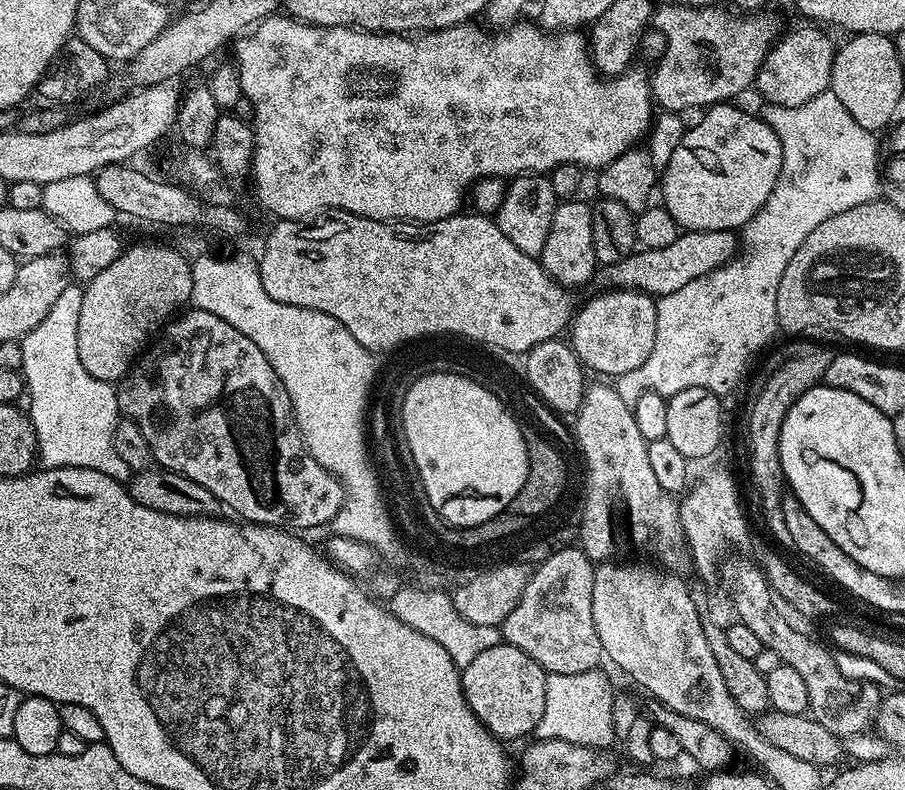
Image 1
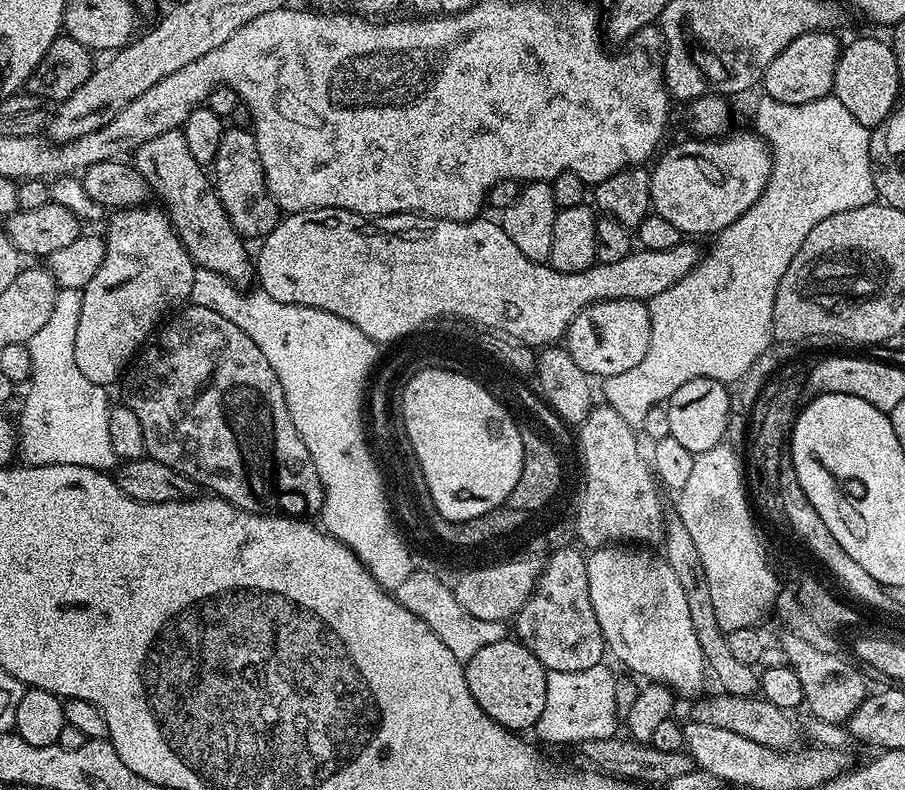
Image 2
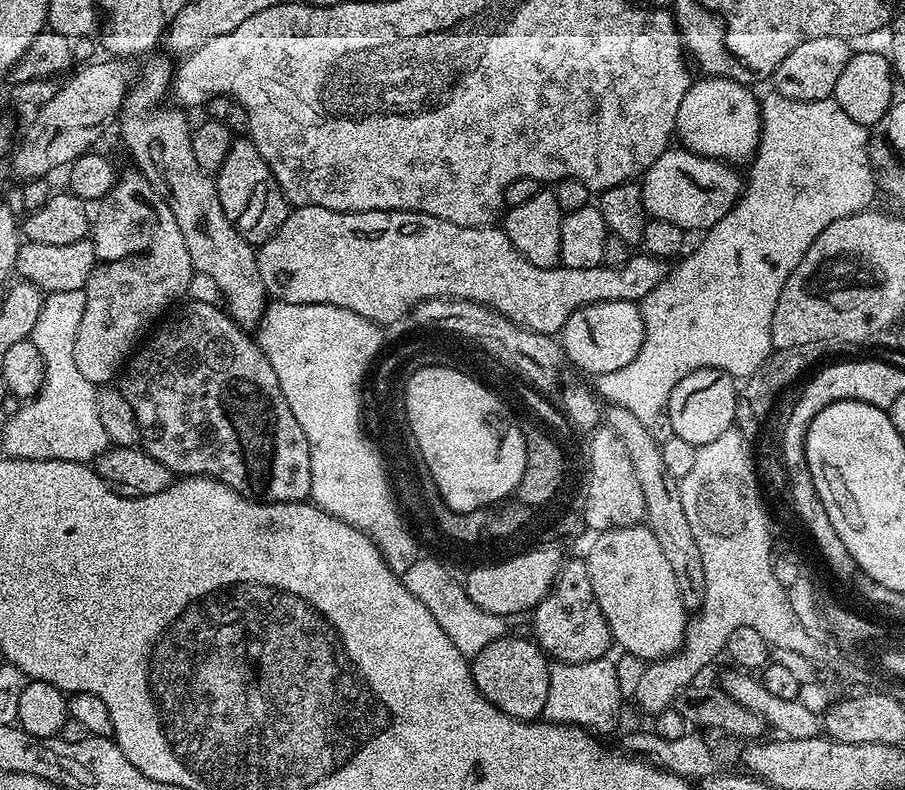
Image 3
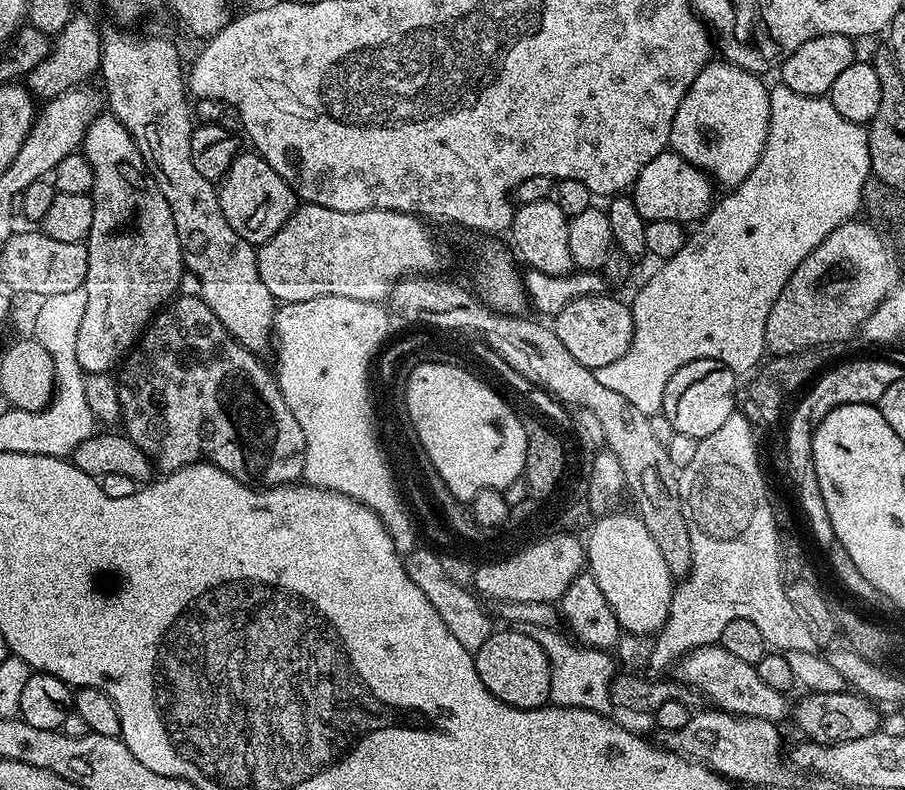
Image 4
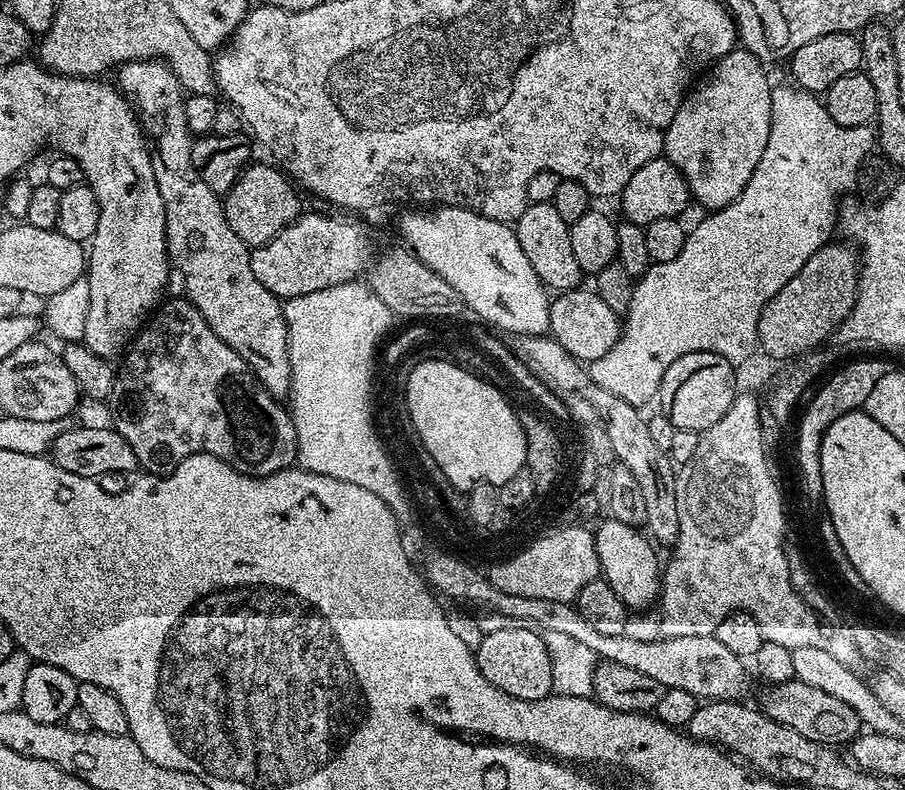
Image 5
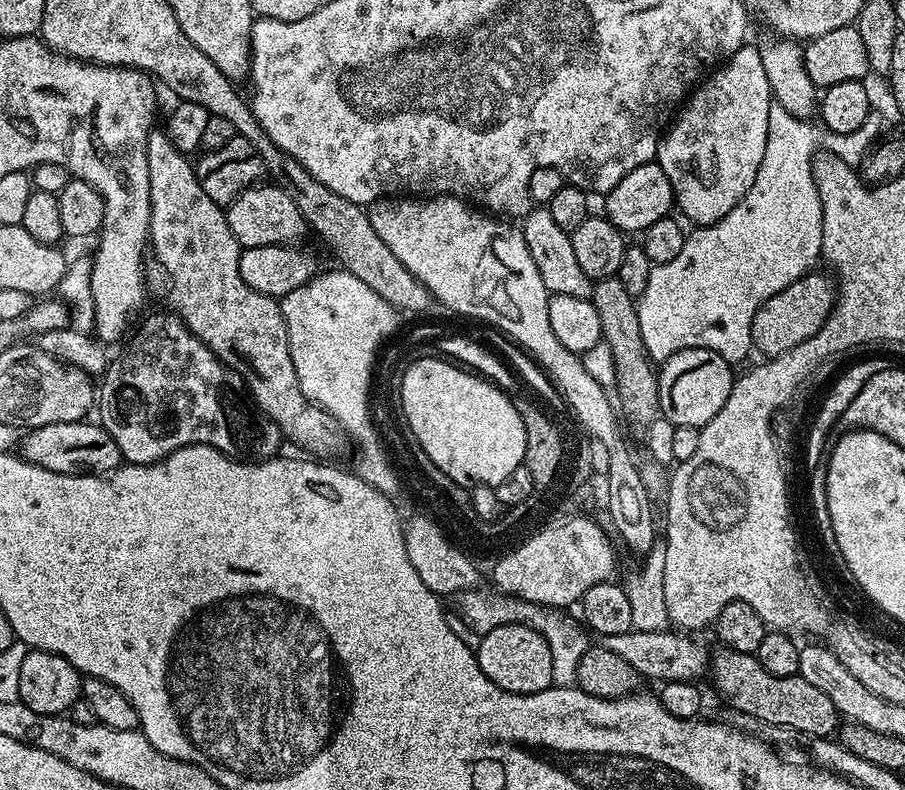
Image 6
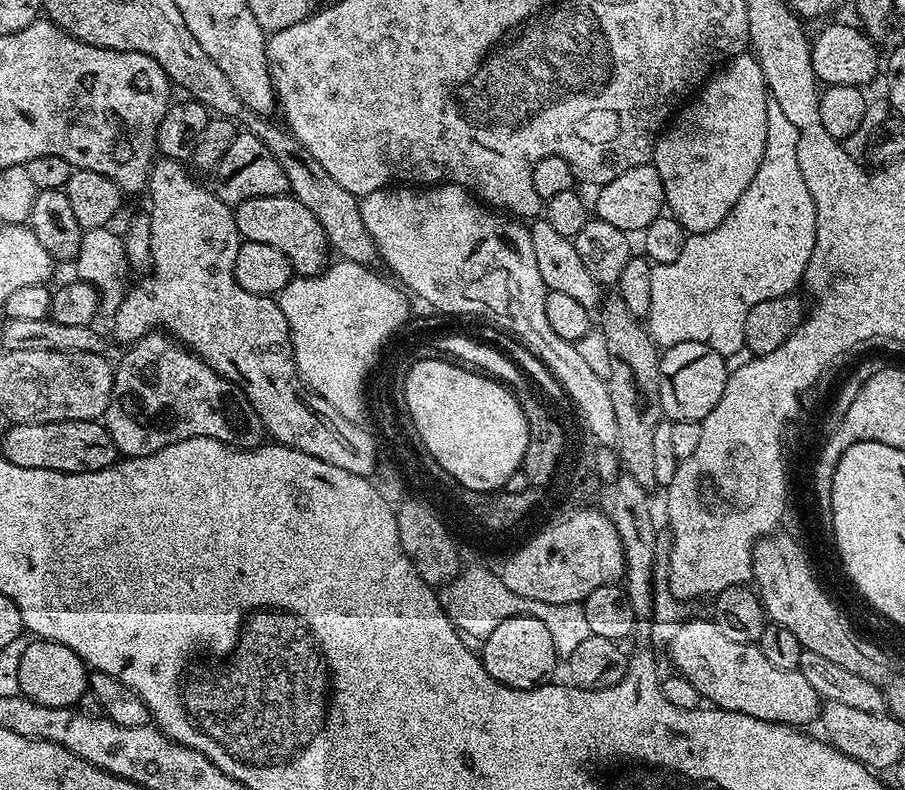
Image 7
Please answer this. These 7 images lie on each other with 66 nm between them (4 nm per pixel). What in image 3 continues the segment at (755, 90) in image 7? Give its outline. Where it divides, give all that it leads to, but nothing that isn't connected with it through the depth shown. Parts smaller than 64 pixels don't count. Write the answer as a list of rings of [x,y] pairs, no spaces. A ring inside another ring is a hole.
[[[721,76],[697,79],[686,90],[686,98],[682,98],[682,106],[678,106],[675,135],[679,143],[689,152],[711,160],[751,161],[756,155],[756,147],[760,144],[760,100],[752,91],[753,89],[747,84],[739,84]]]

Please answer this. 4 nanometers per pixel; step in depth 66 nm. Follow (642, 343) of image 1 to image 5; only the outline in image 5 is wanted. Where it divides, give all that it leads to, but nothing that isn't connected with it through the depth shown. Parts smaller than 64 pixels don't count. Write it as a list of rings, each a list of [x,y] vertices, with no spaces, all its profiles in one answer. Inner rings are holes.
[[[581,286],[572,289],[571,292],[559,293],[549,303],[550,322],[548,332],[552,339],[558,341],[570,355],[581,362],[591,362],[594,359],[601,359],[620,341],[622,335],[621,317],[594,290],[586,290]]]

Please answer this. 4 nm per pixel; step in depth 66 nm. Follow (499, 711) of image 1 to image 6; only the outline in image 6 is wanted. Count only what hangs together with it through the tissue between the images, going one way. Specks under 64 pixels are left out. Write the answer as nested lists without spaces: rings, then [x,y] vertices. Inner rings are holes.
[[[507,624],[483,633],[475,654],[482,674],[486,674],[494,686],[502,686],[502,690],[514,694],[538,694],[553,687],[550,646],[546,646],[546,638],[529,624]]]

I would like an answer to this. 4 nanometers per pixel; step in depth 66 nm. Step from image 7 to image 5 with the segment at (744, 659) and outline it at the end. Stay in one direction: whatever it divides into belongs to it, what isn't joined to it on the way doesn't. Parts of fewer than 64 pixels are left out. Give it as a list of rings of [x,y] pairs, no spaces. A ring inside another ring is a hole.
[[[794,679],[769,687],[767,691],[764,704],[762,703],[762,711],[770,718],[774,718],[774,722],[782,722],[782,726],[790,726],[790,730],[798,730],[798,734],[802,734],[802,738],[810,738],[810,742],[848,746],[861,735],[862,725],[858,714],[854,714],[854,710],[850,710],[846,702],[841,702],[814,686],[806,686],[806,682]]]

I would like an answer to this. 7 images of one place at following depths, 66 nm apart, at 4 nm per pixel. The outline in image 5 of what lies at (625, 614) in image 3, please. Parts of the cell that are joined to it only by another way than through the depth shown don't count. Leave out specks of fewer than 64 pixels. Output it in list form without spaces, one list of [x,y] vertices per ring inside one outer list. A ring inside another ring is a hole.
[[[611,518],[605,520],[594,532],[601,575],[629,609],[645,609],[642,607],[659,597],[662,587],[662,568],[654,552],[655,547],[637,527]]]

